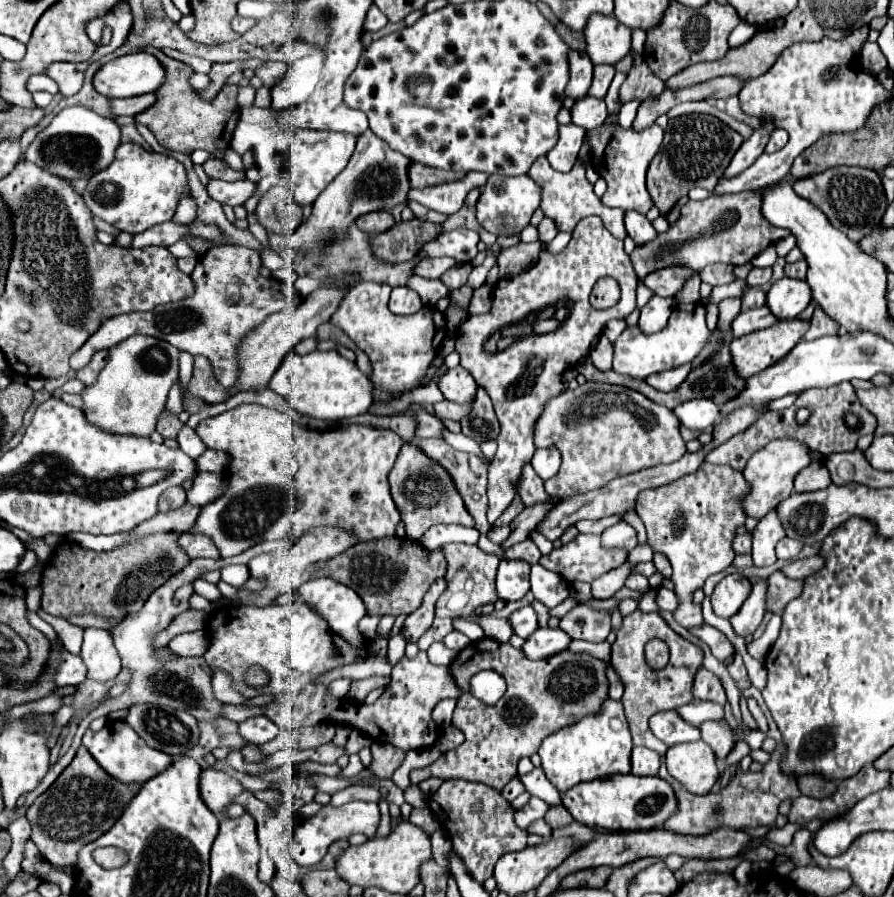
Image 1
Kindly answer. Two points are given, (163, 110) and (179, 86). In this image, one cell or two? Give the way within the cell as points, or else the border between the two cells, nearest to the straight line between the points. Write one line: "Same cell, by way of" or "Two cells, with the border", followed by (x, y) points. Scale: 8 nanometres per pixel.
Same cell, by way of (172, 97)

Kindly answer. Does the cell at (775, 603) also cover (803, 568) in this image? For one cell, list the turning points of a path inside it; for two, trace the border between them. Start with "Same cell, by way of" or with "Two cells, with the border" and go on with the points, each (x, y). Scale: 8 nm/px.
Two cells, with the border (782, 570), (782, 572), (786, 573), (790, 578), (805, 580)

